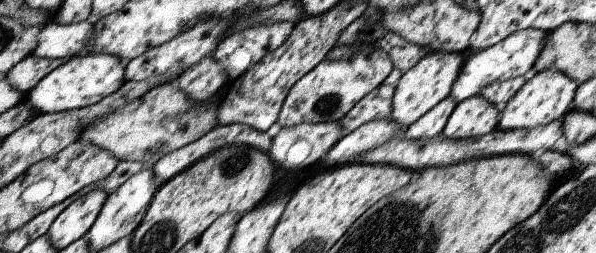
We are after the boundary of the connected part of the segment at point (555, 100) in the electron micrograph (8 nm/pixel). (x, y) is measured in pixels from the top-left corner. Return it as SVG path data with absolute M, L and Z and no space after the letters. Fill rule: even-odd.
M541 70L539 73L528 77L527 81L510 97L505 109L500 113L498 128L503 131L531 129L547 125L562 117L571 110L575 110L574 97L578 83L573 78L567 77L557 70Z

